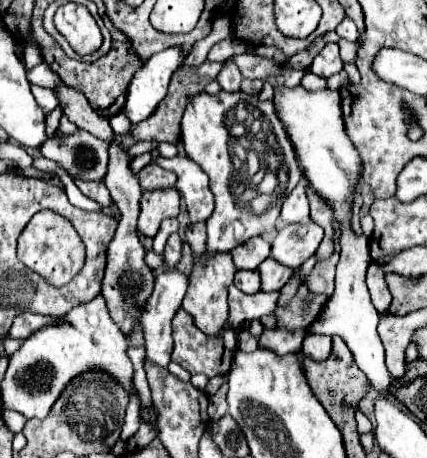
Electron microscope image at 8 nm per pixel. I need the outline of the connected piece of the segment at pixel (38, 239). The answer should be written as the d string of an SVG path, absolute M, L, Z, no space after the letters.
M41 210L29 220L25 230L21 232L21 236L17 240L17 256L25 266L29 266L31 270L41 274L49 284L64 286L83 267L85 247L79 234L75 232L75 228L71 228L71 222L67 222L67 218L59 216L53 210Z

